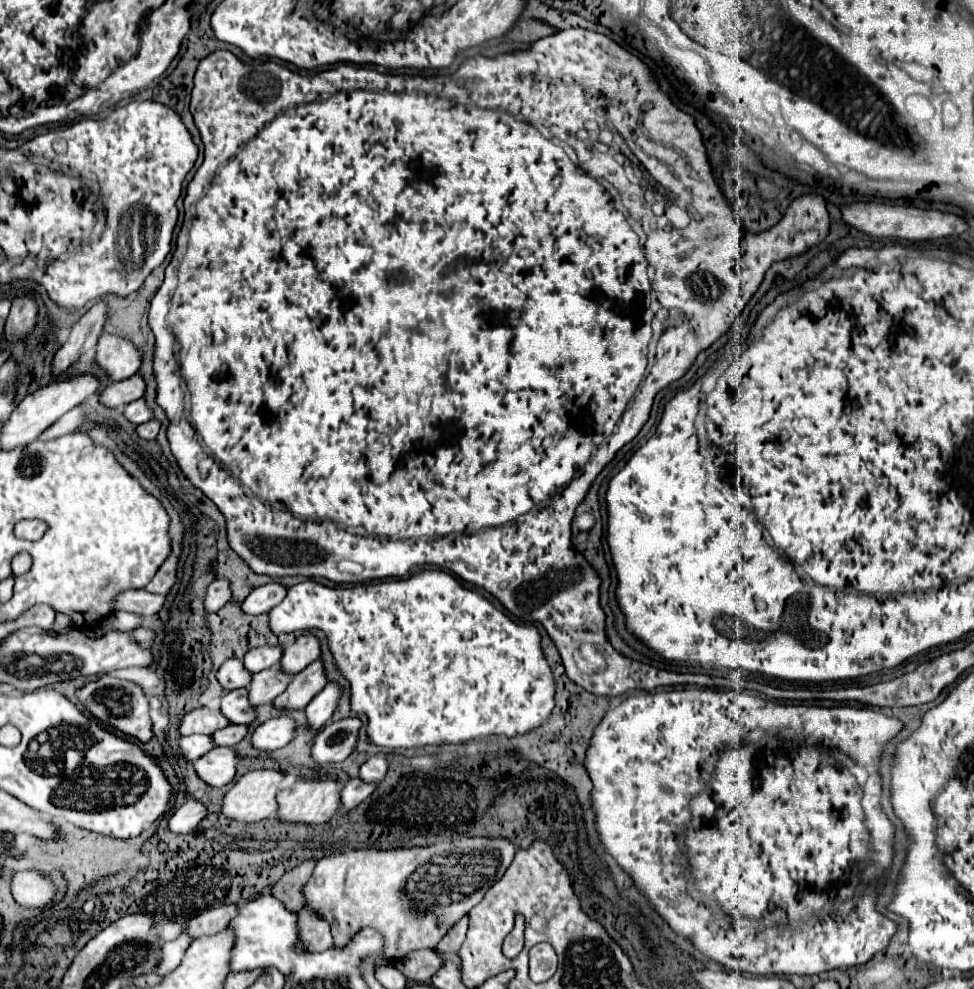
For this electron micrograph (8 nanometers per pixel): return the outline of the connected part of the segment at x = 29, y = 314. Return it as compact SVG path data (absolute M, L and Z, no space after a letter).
M18 297L12 303L8 321L6 321L6 337L8 339L22 339L26 333L30 333L36 325L38 315L38 303L32 297Z

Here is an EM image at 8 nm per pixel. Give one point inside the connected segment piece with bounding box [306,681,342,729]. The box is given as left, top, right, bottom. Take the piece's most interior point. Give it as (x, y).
(322, 707)

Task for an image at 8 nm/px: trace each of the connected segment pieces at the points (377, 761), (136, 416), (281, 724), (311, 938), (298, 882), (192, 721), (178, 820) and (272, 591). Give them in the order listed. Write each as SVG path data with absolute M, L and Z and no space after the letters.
M370 757L362 767L360 767L360 779L366 783L378 783L386 777L388 773L388 761L384 757Z
M138 399L138 401L132 401L130 405L126 405L126 407L124 407L124 415L126 415L132 423L136 423L136 425L140 425L140 423L144 423L144 421L150 421L150 419L154 417L152 409L146 405L144 399Z
M274 717L258 725L252 735L252 745L262 751L274 751L286 747L296 735L296 719L292 717Z
M302 909L300 921L300 945L296 951L320 953L329 949L333 944L330 923L312 909Z
M292 869L286 875L282 875L280 881L272 887L272 895L278 897L290 911L300 911L304 905L304 899L302 899L304 885L306 881L296 875L296 869Z
M198 707L190 713L186 713L186 717L182 719L180 725L180 733L182 735L190 735L190 733L204 733L204 735L212 735L218 729L228 727L230 721L222 715L220 709L208 709L208 707Z
M188 799L180 809L176 809L176 813L170 817L168 821L168 829L174 833L190 833L196 831L198 823L206 817L206 805L196 801L196 799Z
M268 583L258 589L254 589L242 603L242 609L248 615L262 615L272 611L284 597L286 597L286 587L282 583Z

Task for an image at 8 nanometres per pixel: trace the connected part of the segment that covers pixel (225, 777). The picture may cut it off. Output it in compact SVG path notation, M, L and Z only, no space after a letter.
M214 747L198 761L194 761L194 769L208 785L226 787L234 779L240 759L242 757L234 747Z

